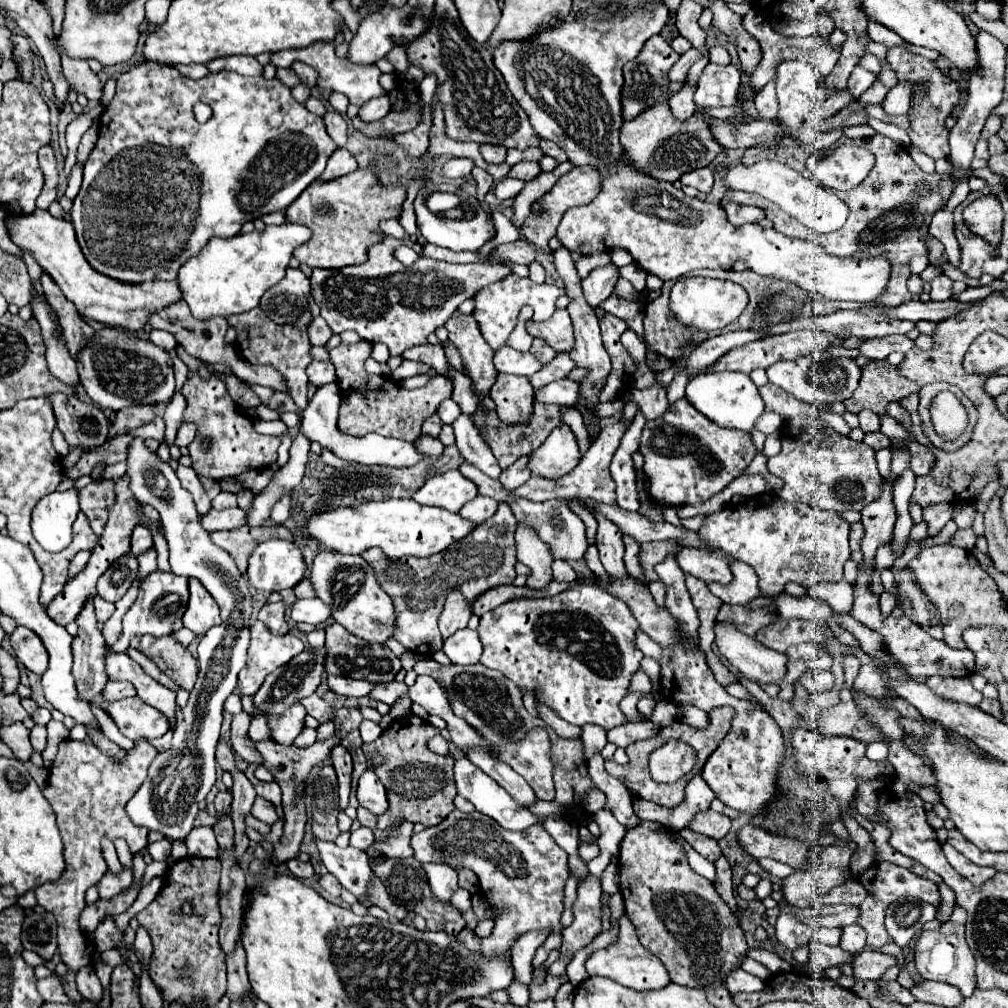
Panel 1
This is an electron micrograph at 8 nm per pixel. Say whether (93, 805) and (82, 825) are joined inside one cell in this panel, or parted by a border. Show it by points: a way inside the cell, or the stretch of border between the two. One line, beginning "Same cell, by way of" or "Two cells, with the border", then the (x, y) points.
Same cell, by way of (83, 813)

